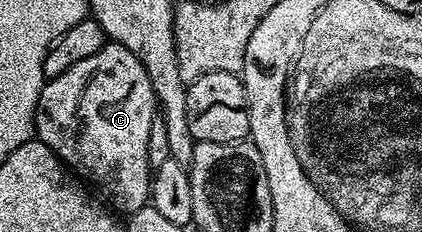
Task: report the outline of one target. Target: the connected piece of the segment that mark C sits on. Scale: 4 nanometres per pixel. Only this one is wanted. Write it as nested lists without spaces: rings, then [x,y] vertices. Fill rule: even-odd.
[[[108,43],[96,55],[68,67],[64,75],[47,80],[34,112],[34,131],[37,140],[43,141],[79,178],[87,177],[82,179],[91,186],[99,185],[101,196],[119,214],[129,215],[150,200],[148,139],[158,112],[158,100],[144,63],[128,47]]]

